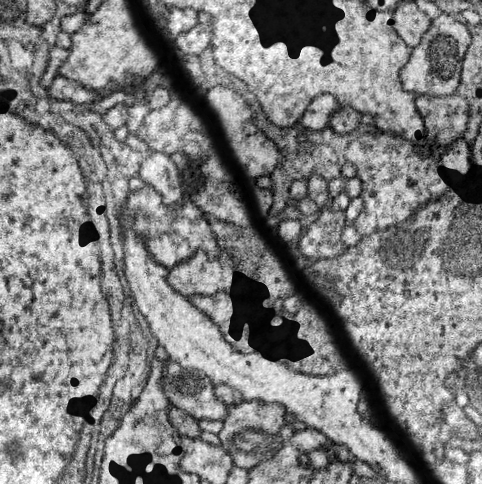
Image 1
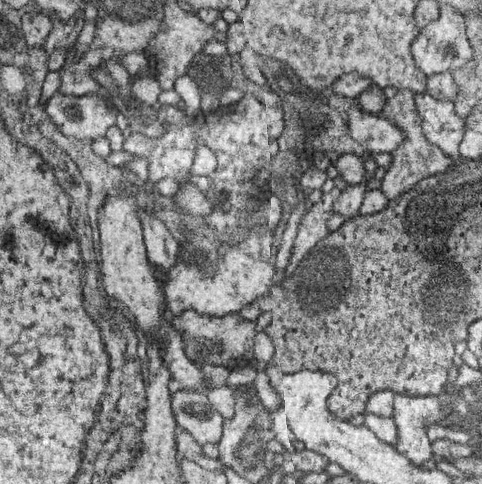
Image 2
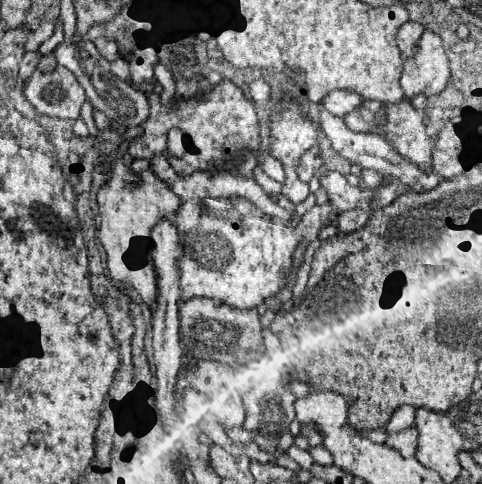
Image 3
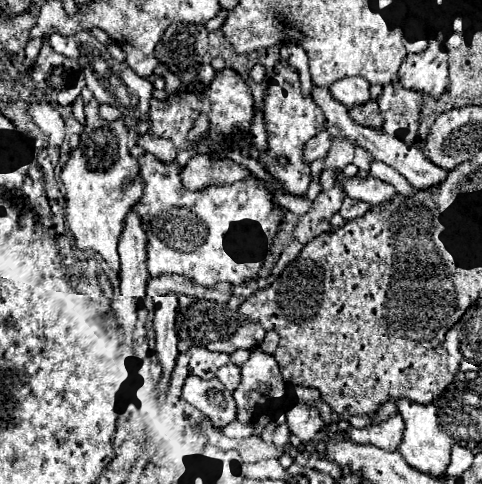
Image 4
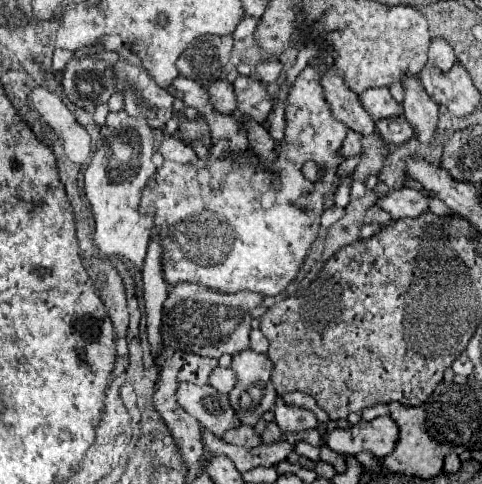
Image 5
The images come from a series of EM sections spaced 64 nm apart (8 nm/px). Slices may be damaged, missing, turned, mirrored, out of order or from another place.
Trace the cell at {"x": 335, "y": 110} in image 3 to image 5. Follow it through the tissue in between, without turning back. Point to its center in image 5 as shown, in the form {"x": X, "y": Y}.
{"x": 379, "y": 103}

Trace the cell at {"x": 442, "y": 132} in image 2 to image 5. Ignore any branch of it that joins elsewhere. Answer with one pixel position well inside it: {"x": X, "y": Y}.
{"x": 420, "y": 110}

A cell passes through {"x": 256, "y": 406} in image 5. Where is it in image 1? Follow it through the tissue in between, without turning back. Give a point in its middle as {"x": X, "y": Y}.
{"x": 252, "y": 431}

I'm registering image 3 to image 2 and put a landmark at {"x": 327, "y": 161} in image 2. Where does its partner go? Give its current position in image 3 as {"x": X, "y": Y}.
{"x": 306, "y": 178}

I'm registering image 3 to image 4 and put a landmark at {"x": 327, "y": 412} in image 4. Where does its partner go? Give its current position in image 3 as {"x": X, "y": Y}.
{"x": 341, "y": 417}

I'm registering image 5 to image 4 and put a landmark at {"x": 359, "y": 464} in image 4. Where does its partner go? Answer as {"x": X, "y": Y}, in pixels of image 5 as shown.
{"x": 350, "y": 469}

